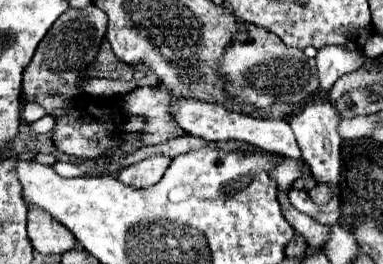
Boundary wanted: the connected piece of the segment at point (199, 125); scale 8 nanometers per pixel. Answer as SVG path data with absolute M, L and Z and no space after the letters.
M174 98L172 106L170 106L170 114L174 116L174 120L190 136L196 136L196 138L202 138L202 140L208 140L208 142L242 140L242 142L248 142L252 146L264 148L268 152L282 154L282 156L298 160L302 164L302 168L304 168L304 174L302 174L304 178L308 178L312 174L310 168L306 166L306 162L302 160L300 148L298 148L298 144L294 140L294 134L292 134L292 128L290 128L290 124L286 120L260 120L260 118L252 118L252 116L236 112L236 110L228 110L228 108L224 108L220 104L214 104L214 102L194 100L194 98Z

